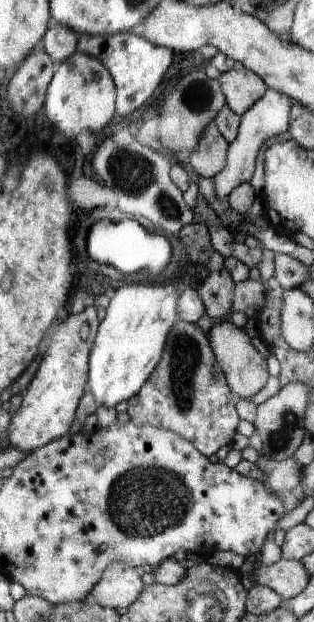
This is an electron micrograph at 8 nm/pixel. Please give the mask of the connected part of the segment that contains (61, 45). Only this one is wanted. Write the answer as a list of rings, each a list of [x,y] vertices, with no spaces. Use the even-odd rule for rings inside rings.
[[[50,20],[49,30],[42,37],[42,50],[50,56],[52,62],[60,64],[78,51],[79,36],[71,28]]]

